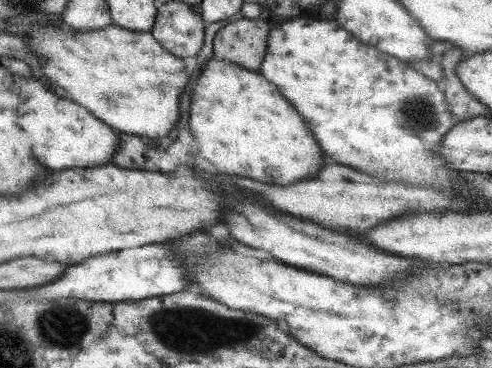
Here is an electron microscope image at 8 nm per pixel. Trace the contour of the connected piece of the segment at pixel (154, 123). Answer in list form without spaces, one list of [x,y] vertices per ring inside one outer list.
[[[112,23],[108,27],[84,33],[71,31],[65,26],[34,26],[25,29],[25,32],[30,38],[24,43],[41,61],[39,69],[42,69],[44,77],[50,83],[62,87],[68,99],[86,107],[96,119],[118,133],[154,140],[169,137],[170,130],[178,119],[177,104],[181,101],[180,95],[190,79],[183,71],[185,67],[182,60],[167,52],[150,32],[128,31]]]

